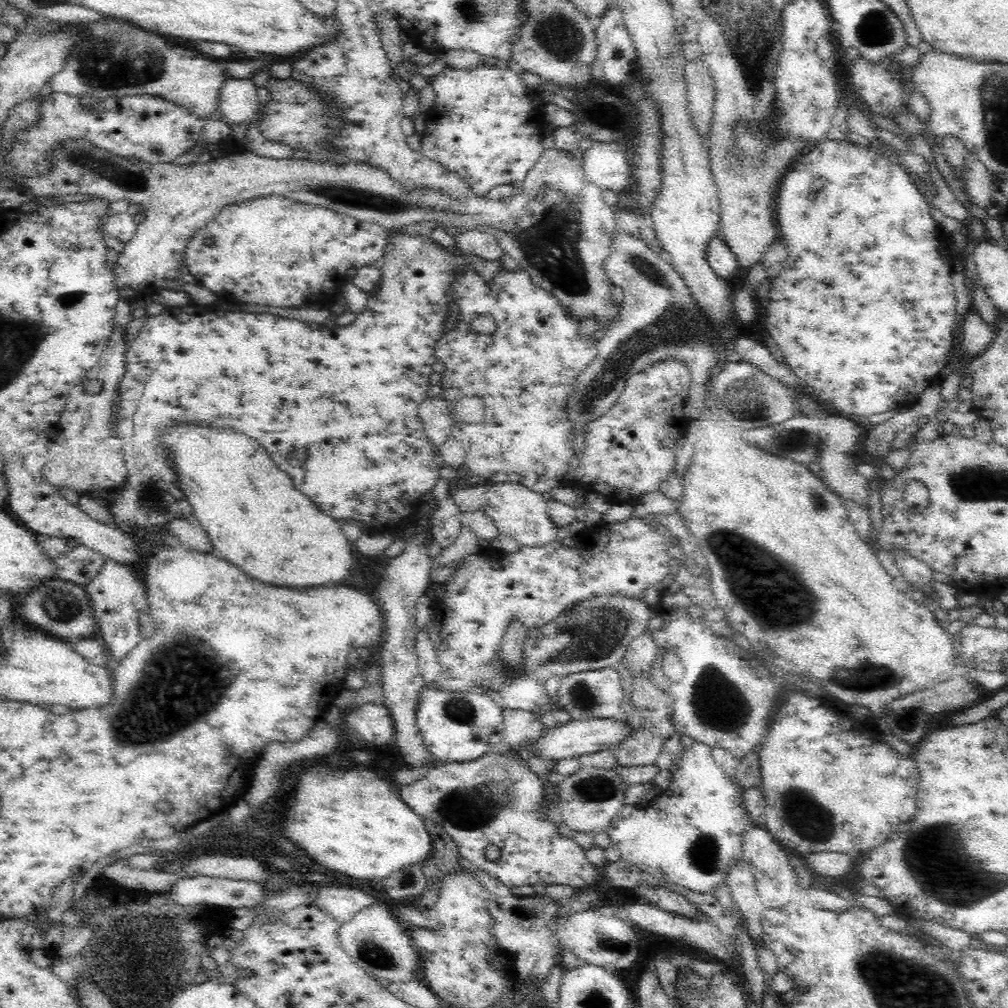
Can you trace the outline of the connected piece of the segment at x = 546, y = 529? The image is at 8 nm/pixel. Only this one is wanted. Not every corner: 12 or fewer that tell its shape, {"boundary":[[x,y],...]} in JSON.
{"boundary":[[520,483],[450,488],[469,518],[481,510],[489,532],[514,546],[563,538],[547,495]]}

